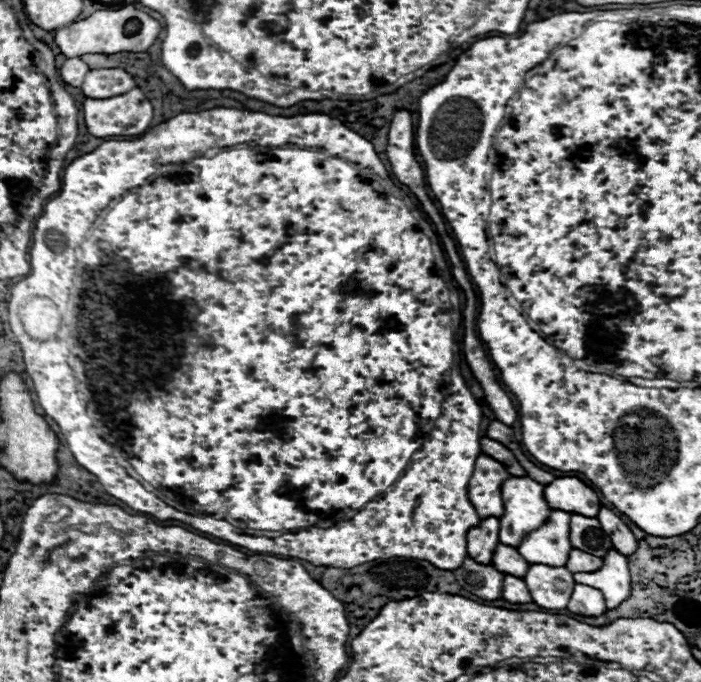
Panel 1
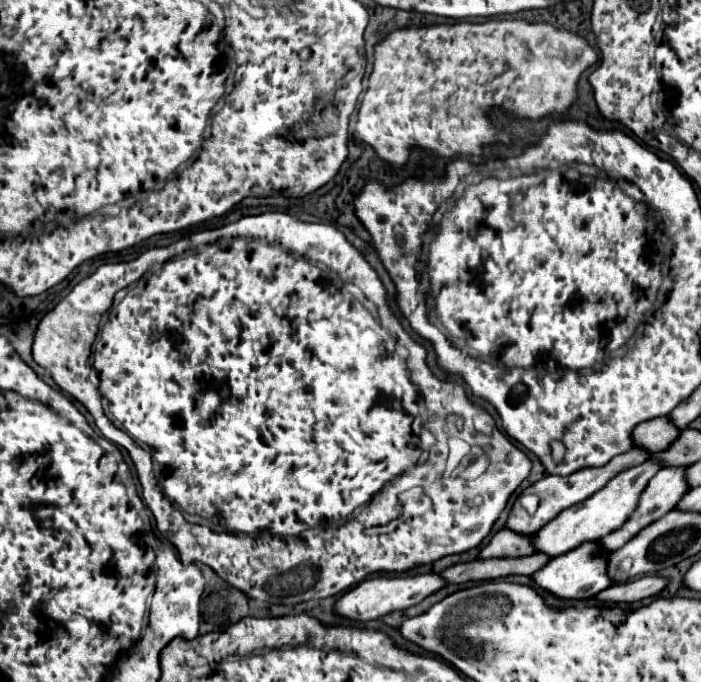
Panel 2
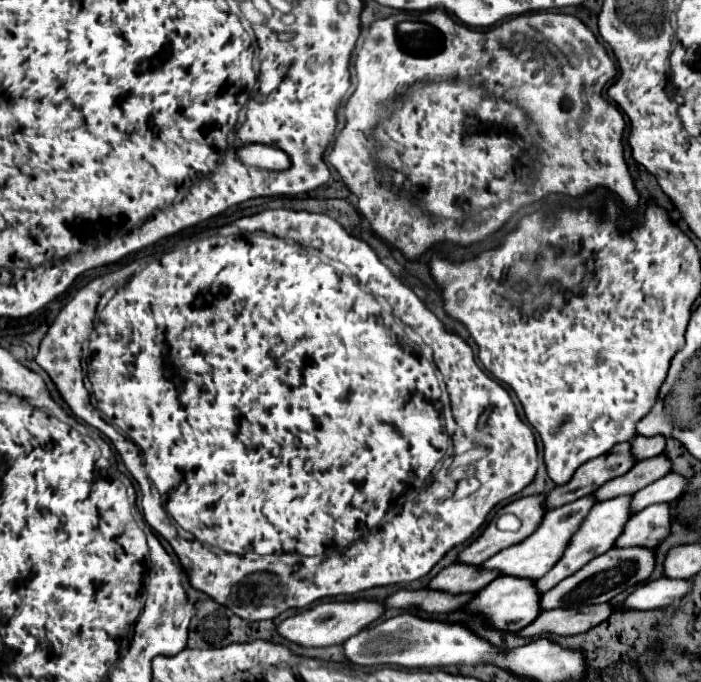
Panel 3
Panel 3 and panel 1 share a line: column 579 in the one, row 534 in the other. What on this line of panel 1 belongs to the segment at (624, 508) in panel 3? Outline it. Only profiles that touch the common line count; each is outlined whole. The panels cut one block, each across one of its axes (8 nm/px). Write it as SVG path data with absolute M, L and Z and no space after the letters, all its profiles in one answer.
M552 510L550 520L540 526L540 530L528 534L518 546L518 552L530 564L566 568L572 548L574 546L570 544L570 514L562 510Z

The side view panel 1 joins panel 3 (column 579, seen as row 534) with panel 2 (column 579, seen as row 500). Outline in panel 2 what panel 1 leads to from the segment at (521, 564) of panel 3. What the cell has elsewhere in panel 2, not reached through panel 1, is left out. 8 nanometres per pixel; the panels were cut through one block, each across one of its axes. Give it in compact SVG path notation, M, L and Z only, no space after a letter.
M646 460L644 464L640 464L636 468L628 468L628 470L620 472L620 476L614 476L604 488L600 488L600 492L596 492L588 500L564 510L550 524L546 524L540 532L536 532L532 536L532 546L540 554L556 558L560 554L566 554L566 552L578 548L584 542L594 542L594 540L600 540L602 536L606 536L608 532L614 532L634 512L640 492L646 488L648 480L658 470L660 470L660 464L656 460Z

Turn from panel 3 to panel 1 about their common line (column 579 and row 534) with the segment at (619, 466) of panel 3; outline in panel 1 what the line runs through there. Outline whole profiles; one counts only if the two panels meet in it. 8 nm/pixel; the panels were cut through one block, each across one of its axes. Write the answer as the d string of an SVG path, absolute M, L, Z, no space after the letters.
M486 518L480 522L480 526L476 526L476 530L468 532L468 554L474 562L480 562L484 566L492 564L494 550L500 544L498 532L500 532L498 518Z

